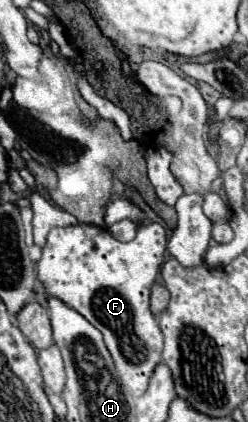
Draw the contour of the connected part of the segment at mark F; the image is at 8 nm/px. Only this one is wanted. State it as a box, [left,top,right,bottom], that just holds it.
[37,222,167,396]

